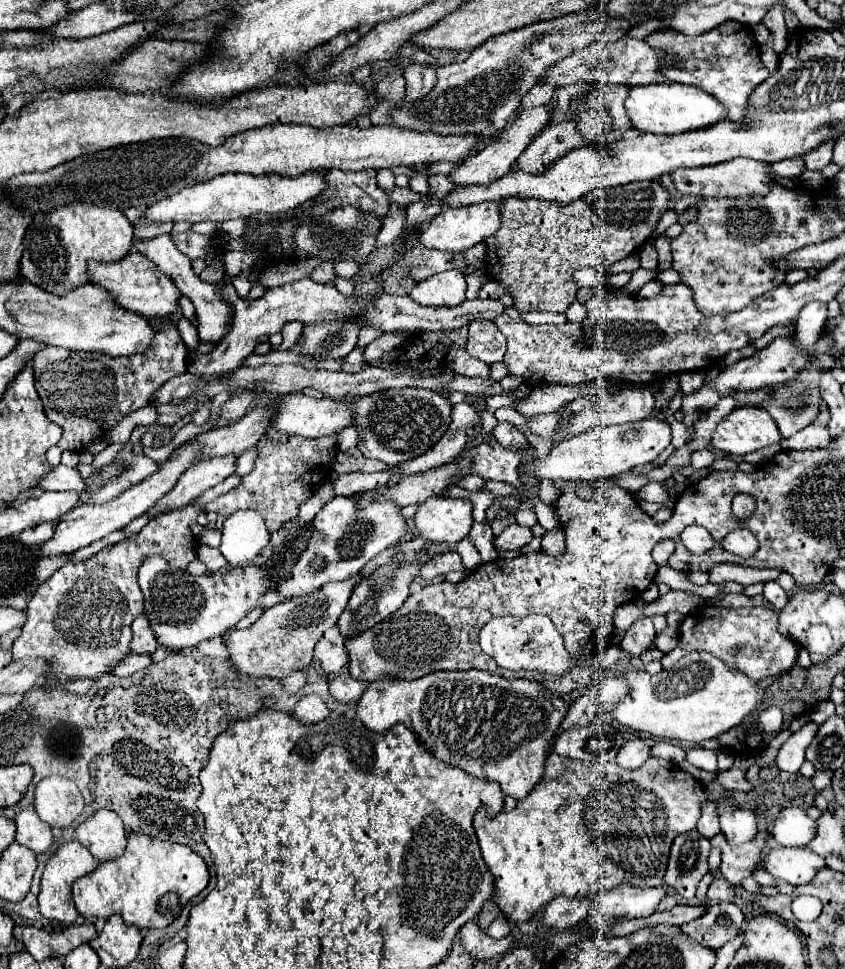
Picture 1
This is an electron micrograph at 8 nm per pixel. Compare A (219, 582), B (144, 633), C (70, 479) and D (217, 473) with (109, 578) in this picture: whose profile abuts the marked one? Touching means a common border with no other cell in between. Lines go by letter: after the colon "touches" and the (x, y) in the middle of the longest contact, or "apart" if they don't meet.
A: touches (139, 568)
B: touches (131, 632)
C: apart
D: touches (173, 510)

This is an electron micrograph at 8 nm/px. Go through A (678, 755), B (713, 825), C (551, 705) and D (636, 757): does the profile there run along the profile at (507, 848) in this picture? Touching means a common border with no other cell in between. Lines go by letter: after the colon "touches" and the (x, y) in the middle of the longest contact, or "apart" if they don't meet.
A: touches (666, 760)
B: touches (700, 813)
C: touches (541, 778)
D: touches (631, 769)

